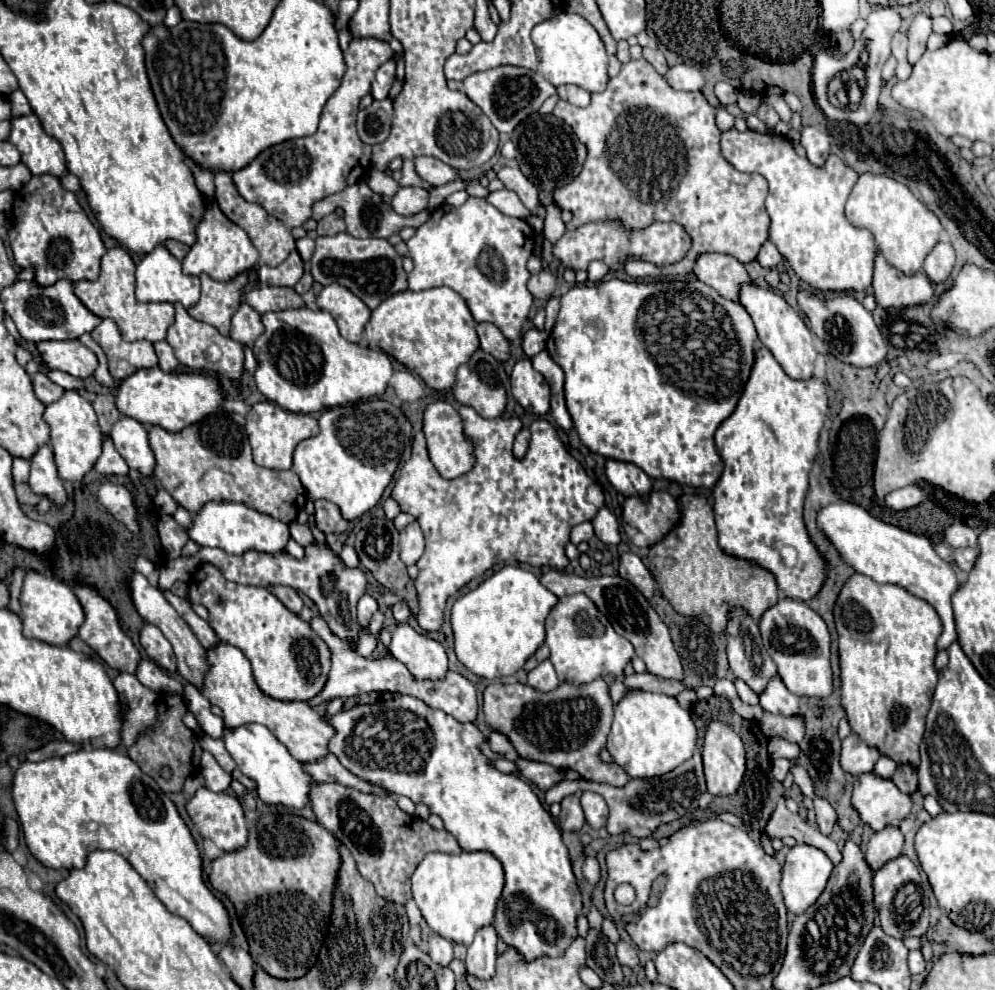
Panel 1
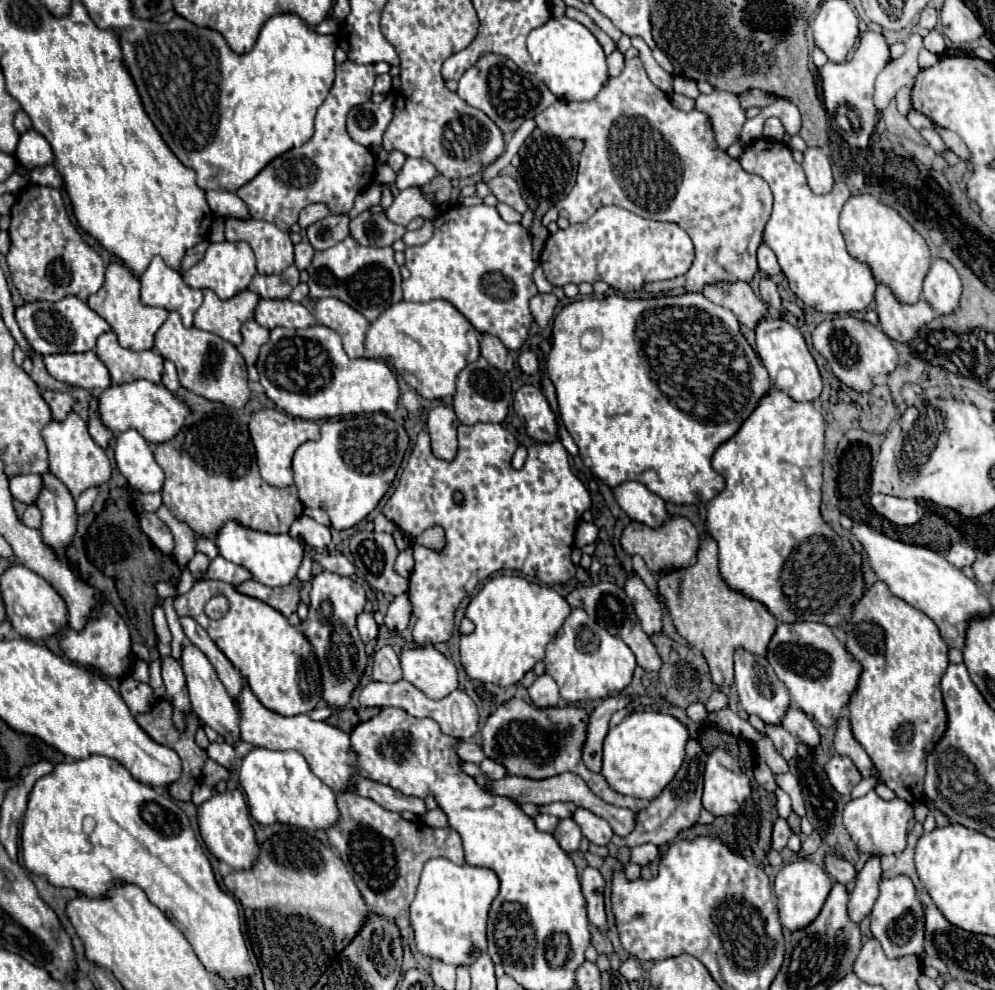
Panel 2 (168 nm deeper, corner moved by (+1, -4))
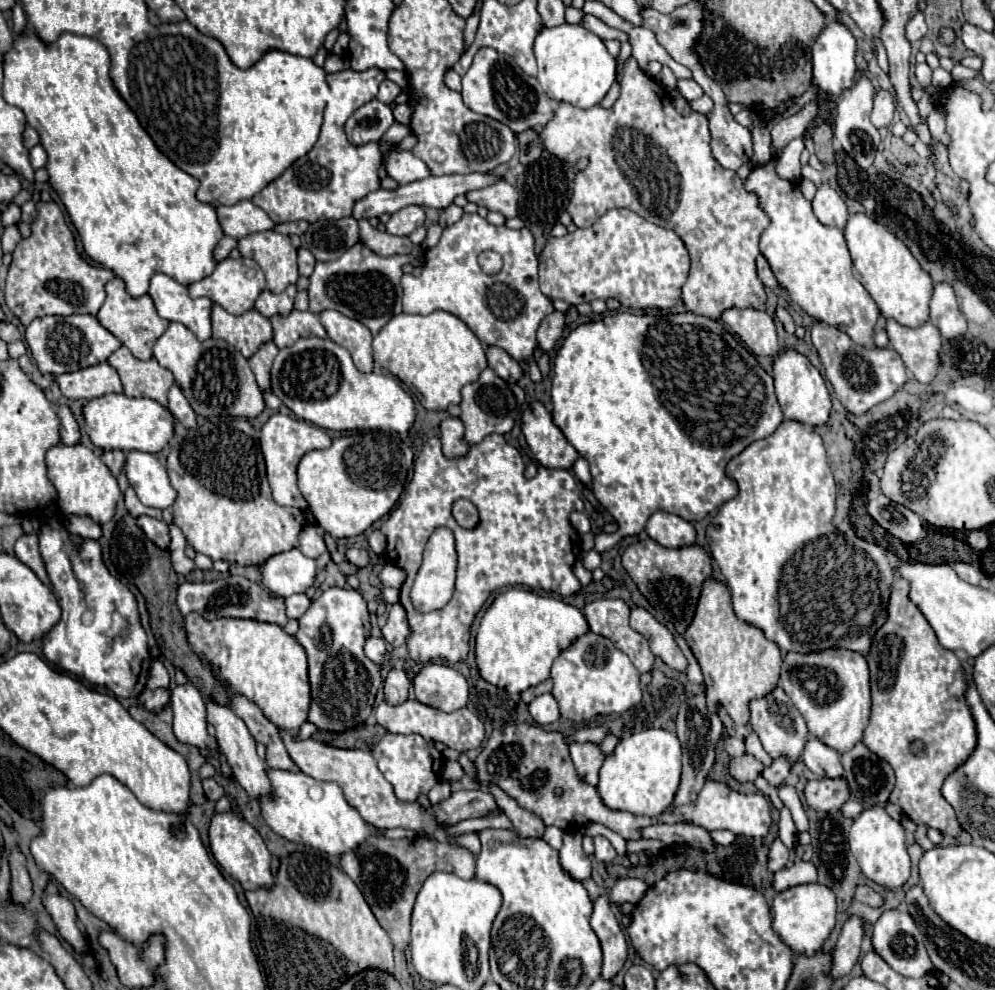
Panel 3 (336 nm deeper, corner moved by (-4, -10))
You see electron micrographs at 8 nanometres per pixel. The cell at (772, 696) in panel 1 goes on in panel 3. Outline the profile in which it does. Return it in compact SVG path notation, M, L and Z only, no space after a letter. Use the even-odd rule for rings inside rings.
M814 736L808 738L808 744L804 748L802 760L820 778L842 778L844 776L840 754L836 750L828 748L826 744L822 744Z

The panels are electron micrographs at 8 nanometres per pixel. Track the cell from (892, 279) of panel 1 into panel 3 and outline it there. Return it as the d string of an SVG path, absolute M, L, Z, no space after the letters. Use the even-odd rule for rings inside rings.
M888 320L886 332L890 346L900 354L912 376L922 384L932 382L940 368L942 350L942 336L938 328L930 322L920 328L906 328L896 320Z

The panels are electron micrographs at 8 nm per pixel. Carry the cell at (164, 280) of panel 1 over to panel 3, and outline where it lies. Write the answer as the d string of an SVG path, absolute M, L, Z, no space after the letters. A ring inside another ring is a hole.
M158 272L150 280L150 298L158 314L170 322L180 322L196 334L198 340L212 338L212 300L210 298L190 298L188 288L172 280L170 276Z

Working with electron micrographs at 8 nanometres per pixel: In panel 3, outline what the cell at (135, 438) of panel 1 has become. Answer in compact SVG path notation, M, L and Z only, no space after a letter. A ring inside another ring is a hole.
M138 450L130 452L126 458L124 472L142 504L158 510L170 508L174 504L176 490L168 480L164 464L160 464L160 460L154 454Z

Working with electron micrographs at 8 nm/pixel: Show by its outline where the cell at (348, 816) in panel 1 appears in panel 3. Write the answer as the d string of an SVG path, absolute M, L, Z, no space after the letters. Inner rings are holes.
M370 836L356 852L344 854L340 864L342 872L348 874L360 888L376 920L388 932L394 948L398 950L404 950L410 942L410 914L424 880L432 872L452 872L464 880L470 880L476 872L476 858L472 852L426 838L390 840L384 836Z

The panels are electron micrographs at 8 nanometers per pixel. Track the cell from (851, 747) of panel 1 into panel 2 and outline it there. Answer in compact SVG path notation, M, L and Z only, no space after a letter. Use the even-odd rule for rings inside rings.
M839 754L827 762L825 772L829 776L829 782L839 794L851 794L853 786L861 782L861 774L857 774L857 766L853 766L849 758L839 756Z

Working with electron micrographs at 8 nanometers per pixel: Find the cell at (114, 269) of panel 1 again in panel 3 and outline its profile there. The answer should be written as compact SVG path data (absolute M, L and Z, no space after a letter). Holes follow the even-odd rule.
M112 278L106 284L106 300L104 300L104 304L102 304L102 308L96 316L98 316L98 322L106 330L110 330L138 360L150 360L152 358L154 342L164 334L164 330L170 324L168 320L158 316L156 308L154 308L154 302L148 294L142 296L142 298L128 296L126 288L124 288L124 282L120 278Z

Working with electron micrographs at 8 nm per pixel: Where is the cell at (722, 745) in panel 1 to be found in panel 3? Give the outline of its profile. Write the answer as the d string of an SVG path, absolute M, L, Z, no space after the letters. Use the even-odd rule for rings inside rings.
M708 780L694 800L694 804L684 804L682 808L674 808L670 812L664 812L654 822L664 824L694 824L706 830L730 830L738 836L752 836L752 838L764 838L768 834L768 828L772 824L770 818L770 804L762 794L740 794L732 792L726 784Z

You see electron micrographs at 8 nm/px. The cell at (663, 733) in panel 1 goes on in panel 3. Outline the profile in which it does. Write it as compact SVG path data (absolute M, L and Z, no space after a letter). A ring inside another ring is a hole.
M656 728L634 732L630 738L620 740L614 752L604 758L596 784L598 796L602 796L602 802L612 810L650 818L660 816L674 802L680 784L680 758L682 748L676 734Z

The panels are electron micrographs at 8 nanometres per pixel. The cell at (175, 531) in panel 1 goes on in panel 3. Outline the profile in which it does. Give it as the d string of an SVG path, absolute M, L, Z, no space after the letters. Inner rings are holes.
M140 516L136 518L138 526L144 530L144 534L162 550L168 548L170 544L170 530L168 526L162 522L162 520L156 520L156 518L150 518L150 516Z

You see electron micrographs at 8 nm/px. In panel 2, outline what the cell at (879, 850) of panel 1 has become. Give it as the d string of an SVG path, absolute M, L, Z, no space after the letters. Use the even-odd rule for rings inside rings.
M873 854L863 870L859 870L857 880L855 880L855 888L851 892L851 900L849 900L849 916L855 922L861 922L873 908L877 894L879 894L879 882L881 882L881 856Z

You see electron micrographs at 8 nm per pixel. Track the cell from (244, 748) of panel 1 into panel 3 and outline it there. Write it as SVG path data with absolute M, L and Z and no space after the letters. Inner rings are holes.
M268 770L268 776L272 780L274 794L260 800L262 816L276 834L290 842L312 846L330 856L342 856L358 848L368 836L386 832L370 826L360 812L348 804L336 782L318 782L304 772L294 774L284 770Z

